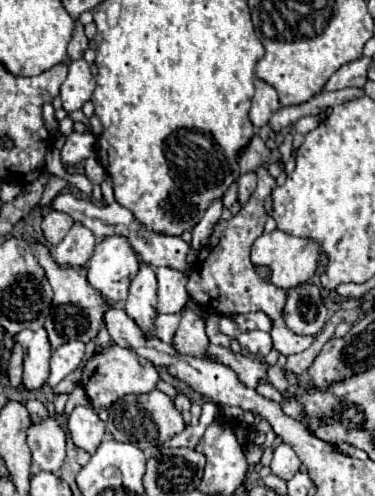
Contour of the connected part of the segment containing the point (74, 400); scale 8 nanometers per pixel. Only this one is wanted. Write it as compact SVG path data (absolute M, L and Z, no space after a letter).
M78 385L72 393L70 393L70 399L68 399L68 403L66 403L66 409L64 409L64 413L68 415L76 405L88 405L90 401L86 399L86 391L84 391L84 387L82 385Z

